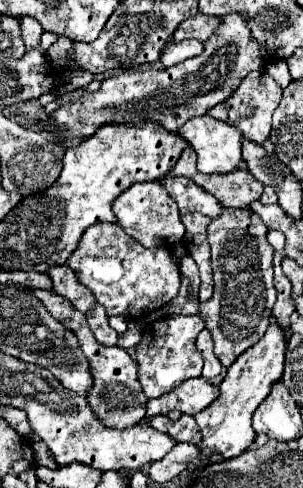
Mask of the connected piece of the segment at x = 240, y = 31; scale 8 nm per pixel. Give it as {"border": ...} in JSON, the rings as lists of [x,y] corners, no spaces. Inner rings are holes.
{"border":[[[223,16],[217,32],[205,42],[205,50],[189,58],[181,64],[169,66],[165,70],[145,70],[145,72],[123,72],[119,78],[103,80],[99,90],[83,94],[79,102],[65,104],[57,108],[51,120],[39,122],[41,130],[59,130],[71,138],[89,138],[97,132],[103,124],[141,124],[141,122],[157,122],[165,130],[175,132],[179,124],[193,116],[203,116],[215,104],[221,104],[235,92],[241,80],[267,64],[267,48],[263,48],[261,58],[261,44],[255,42],[251,30],[247,28],[247,20],[243,16]]]}

